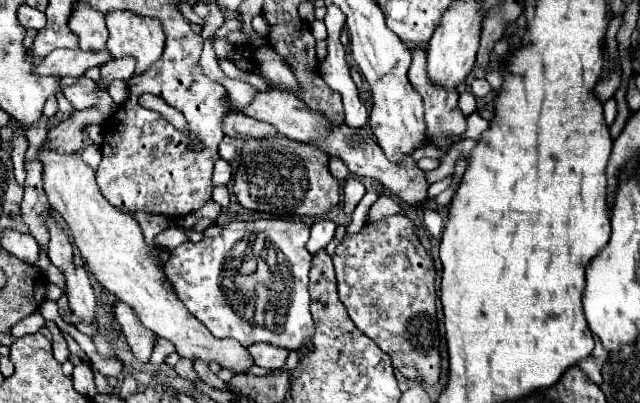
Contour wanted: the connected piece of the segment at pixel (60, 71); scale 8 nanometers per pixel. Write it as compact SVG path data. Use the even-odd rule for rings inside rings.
M58 49L52 51L48 57L44 57L36 67L36 75L52 75L52 77L80 77L86 69L94 65L104 65L110 61L108 51L100 53L88 53L82 49Z

